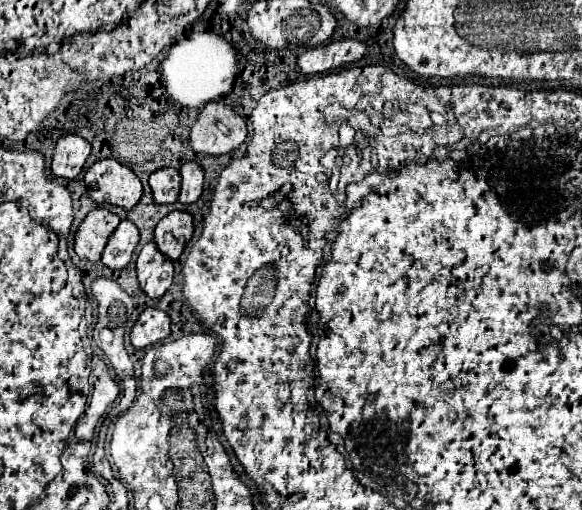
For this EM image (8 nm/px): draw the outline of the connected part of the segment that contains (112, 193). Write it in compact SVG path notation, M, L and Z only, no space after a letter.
M115 159L95 161L85 173L85 185L95 203L111 203L123 209L137 205L143 195L139 177Z

